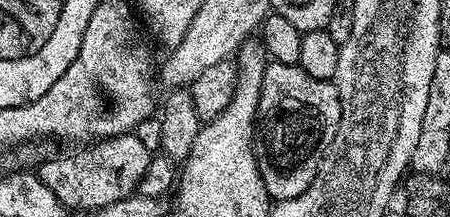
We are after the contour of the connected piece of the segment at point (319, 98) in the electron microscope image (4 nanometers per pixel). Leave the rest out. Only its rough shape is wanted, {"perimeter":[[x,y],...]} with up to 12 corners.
{"perimeter":[[267,62],[254,154],[300,197],[336,137],[337,83]]}

